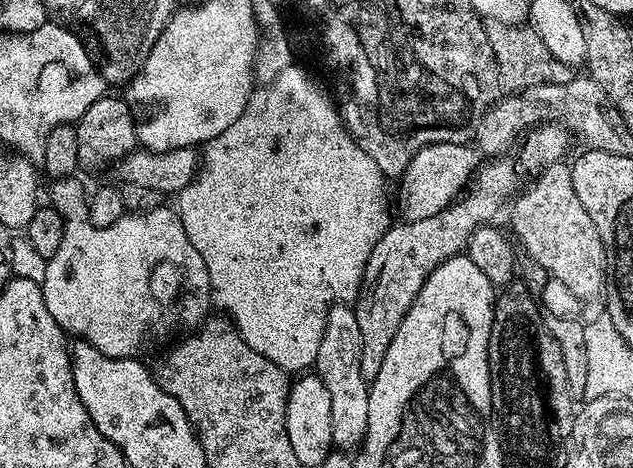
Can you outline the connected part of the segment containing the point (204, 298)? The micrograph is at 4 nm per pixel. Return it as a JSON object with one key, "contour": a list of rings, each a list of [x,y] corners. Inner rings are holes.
{"contour":[[[71,176],[69,178],[59,178],[49,183],[51,185],[50,198],[48,198],[49,205],[57,210],[63,223],[60,248],[56,250],[51,258],[47,259],[44,280],[40,285],[45,307],[48,308],[52,318],[60,324],[62,330],[73,337],[92,344],[94,348],[103,352],[106,356],[112,356],[113,359],[126,359],[141,357],[142,352],[164,339],[169,332],[180,328],[189,331],[200,326],[206,320],[212,308],[211,282],[208,280],[208,270],[204,265],[204,258],[200,256],[200,252],[193,247],[191,240],[188,239],[177,211],[171,207],[168,209],[168,206],[161,206],[156,209],[128,212],[120,220],[114,221],[112,225],[94,225],[90,220],[88,190],[85,190],[81,182],[76,179],[77,177]]]}

